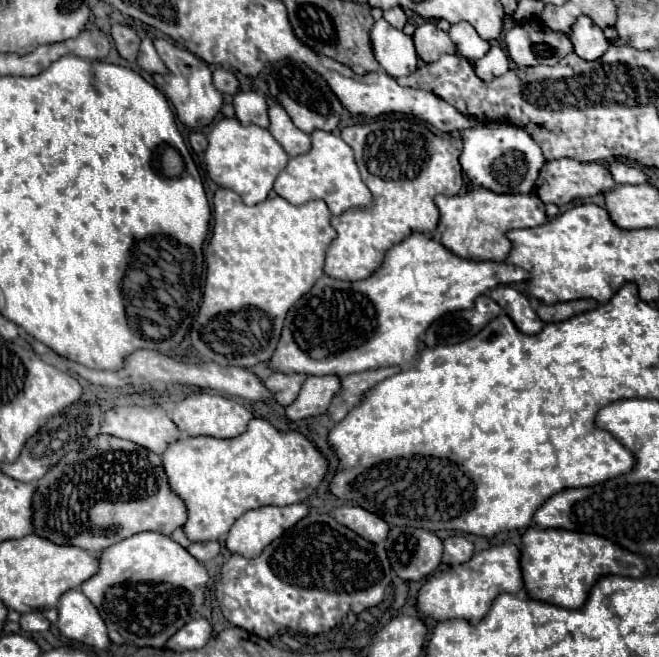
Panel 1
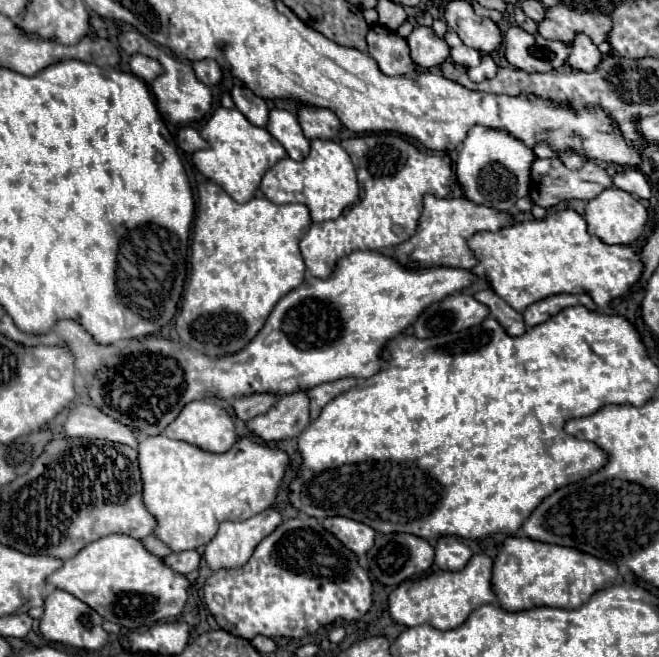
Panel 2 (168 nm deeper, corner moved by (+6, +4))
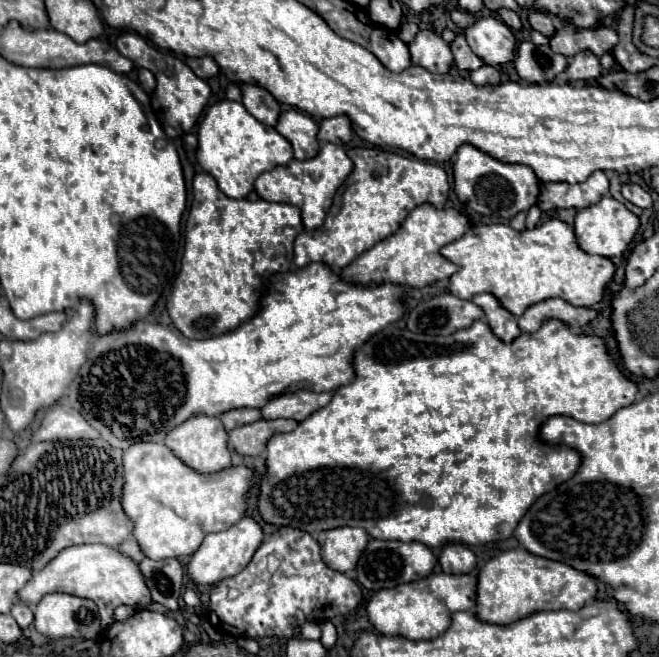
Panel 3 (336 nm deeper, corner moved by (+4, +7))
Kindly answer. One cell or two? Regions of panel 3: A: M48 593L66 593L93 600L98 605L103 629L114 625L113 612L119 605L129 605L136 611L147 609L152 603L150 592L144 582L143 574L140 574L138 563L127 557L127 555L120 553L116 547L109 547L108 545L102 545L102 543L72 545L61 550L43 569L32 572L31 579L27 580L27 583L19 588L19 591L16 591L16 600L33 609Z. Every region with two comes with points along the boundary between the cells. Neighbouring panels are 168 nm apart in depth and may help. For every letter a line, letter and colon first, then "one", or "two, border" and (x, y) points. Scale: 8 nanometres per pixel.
A: one

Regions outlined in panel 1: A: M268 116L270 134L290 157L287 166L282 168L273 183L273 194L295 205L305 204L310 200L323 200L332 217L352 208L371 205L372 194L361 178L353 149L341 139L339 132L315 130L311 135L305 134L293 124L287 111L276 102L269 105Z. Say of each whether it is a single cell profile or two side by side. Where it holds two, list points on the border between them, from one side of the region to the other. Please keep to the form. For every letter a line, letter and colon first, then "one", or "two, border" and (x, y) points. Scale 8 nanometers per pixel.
A: two, border (311, 135), (311, 144), (307, 152), (290, 157)

